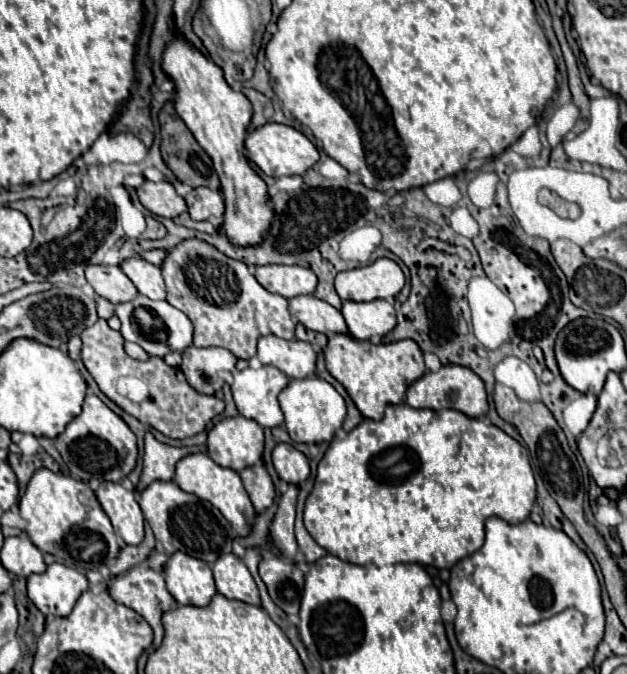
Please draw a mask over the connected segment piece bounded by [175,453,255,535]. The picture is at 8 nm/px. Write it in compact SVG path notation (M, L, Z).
M191 453L191 455L185 455L185 457L181 457L177 461L177 465L175 465L175 481L179 483L179 487L183 487L183 491L193 493L199 499L205 499L213 507L217 507L223 513L223 517L231 525L235 525L237 535L247 535L249 533L251 523L255 519L255 509L253 509L253 503L251 503L241 479L239 479L237 471L217 465L205 453Z

